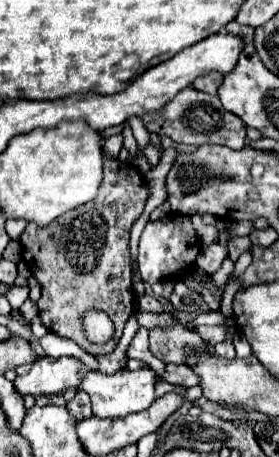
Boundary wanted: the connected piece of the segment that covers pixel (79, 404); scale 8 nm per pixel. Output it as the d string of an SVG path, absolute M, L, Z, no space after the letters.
M79 390L77 396L75 396L71 402L67 402L67 410L69 410L69 414L71 414L75 420L91 418L93 412L91 412L91 400L89 400L87 392Z

